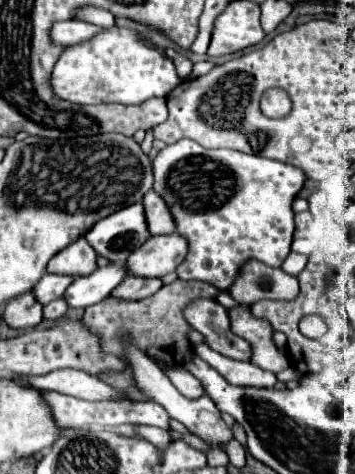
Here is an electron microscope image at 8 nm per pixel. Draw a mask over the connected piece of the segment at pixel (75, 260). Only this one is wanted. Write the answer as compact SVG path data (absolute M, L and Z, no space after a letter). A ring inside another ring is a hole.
M82 237L74 241L70 247L62 249L54 255L46 267L48 273L64 273L64 275L88 275L96 269L96 251Z

